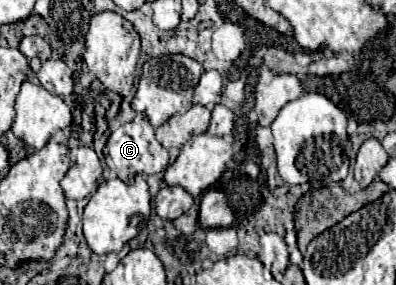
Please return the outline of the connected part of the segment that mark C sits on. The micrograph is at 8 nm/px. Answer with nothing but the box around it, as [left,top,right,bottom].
[104,119,168,185]

